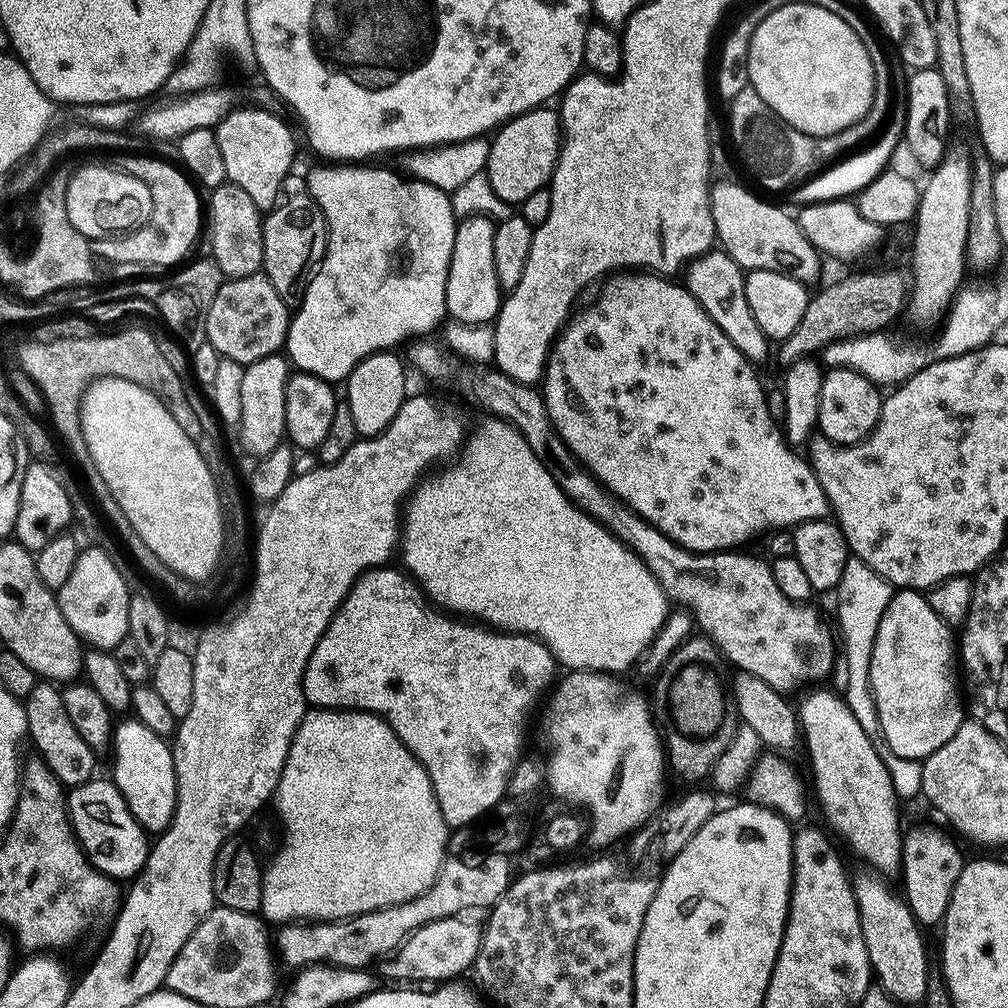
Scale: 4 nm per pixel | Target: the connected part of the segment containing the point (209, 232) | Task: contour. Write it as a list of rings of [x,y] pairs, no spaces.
[[[234,183],[211,189],[212,201],[206,204],[206,240],[212,243],[211,259],[228,280],[241,280],[261,271],[265,260],[264,221],[262,210],[254,206],[250,194]]]

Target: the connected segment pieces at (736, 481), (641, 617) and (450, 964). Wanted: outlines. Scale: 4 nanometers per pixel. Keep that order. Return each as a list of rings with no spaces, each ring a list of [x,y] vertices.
[[[655,274],[613,275],[599,289],[601,292],[596,305],[585,312],[577,311],[564,325],[564,331],[557,336],[555,344],[552,345],[552,353],[548,355],[548,367],[544,370],[542,381],[546,410],[558,434],[564,439],[566,446],[570,446],[580,463],[585,465],[617,500],[627,504],[643,520],[662,530],[666,538],[670,538],[688,552],[724,554],[727,548],[736,548],[739,544],[754,539],[767,528],[792,530],[799,525],[809,524],[812,520],[829,519],[833,510],[828,502],[828,495],[824,493],[824,487],[811,463],[796,454],[797,449],[788,443],[777,417],[776,420],[772,417],[768,396],[756,377],[757,369],[752,361],[741,354],[738,346],[734,346],[734,342],[730,342],[726,334],[722,334],[720,327],[712,321],[710,314],[706,314],[704,307],[692,297],[687,287],[683,283],[676,283],[680,282],[673,282]]]
[[[488,418],[488,421],[477,432],[475,429],[469,435],[456,462],[453,468],[446,469],[441,476],[429,475],[419,485],[415,495],[407,501],[406,511],[402,516],[402,553],[404,552],[405,564],[403,567],[407,575],[416,581],[425,597],[441,610],[475,618],[501,632],[534,636],[538,640],[543,640],[557,661],[563,667],[565,664],[572,672],[617,674],[616,672],[624,672],[635,663],[637,665],[658,633],[664,629],[664,623],[670,615],[668,597],[663,595],[662,586],[648,567],[640,561],[639,556],[618,540],[613,532],[602,527],[599,521],[588,516],[583,509],[576,507],[568,499],[568,495],[548,473],[546,466],[542,466],[538,454],[530,450],[526,438],[522,438],[522,434],[507,420]]]
[[[449,918],[436,920],[426,928],[413,932],[403,948],[395,953],[396,964],[385,963],[384,976],[388,980],[413,980],[413,985],[424,986],[427,980],[436,982],[454,982],[464,971],[475,965],[481,946],[484,945],[484,933],[481,925],[463,924],[463,919]]]

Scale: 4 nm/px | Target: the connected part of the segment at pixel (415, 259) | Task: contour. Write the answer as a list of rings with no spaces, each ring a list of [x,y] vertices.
[[[326,164],[316,168],[310,174],[307,173],[308,192],[319,204],[324,217],[328,220],[327,250],[317,270],[309,279],[303,291],[300,310],[293,315],[291,330],[288,332],[286,352],[291,363],[301,373],[318,377],[331,384],[339,384],[347,381],[354,369],[361,361],[370,357],[373,353],[385,350],[399,349],[399,344],[407,345],[417,338],[428,338],[433,335],[432,331],[443,325],[449,319],[448,315],[448,284],[450,264],[453,262],[454,243],[457,238],[459,221],[453,208],[451,195],[442,191],[439,185],[422,182],[420,178],[407,178],[403,175],[396,176],[387,172],[384,168],[372,168],[376,166],[333,166]]]

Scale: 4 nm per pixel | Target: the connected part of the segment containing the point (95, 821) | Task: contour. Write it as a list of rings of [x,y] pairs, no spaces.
[[[115,782],[96,783],[83,784],[67,793],[72,828],[80,839],[80,845],[84,847],[88,861],[96,869],[117,882],[131,882],[139,876],[148,861],[149,833],[135,820],[134,814],[128,809],[126,798]]]

